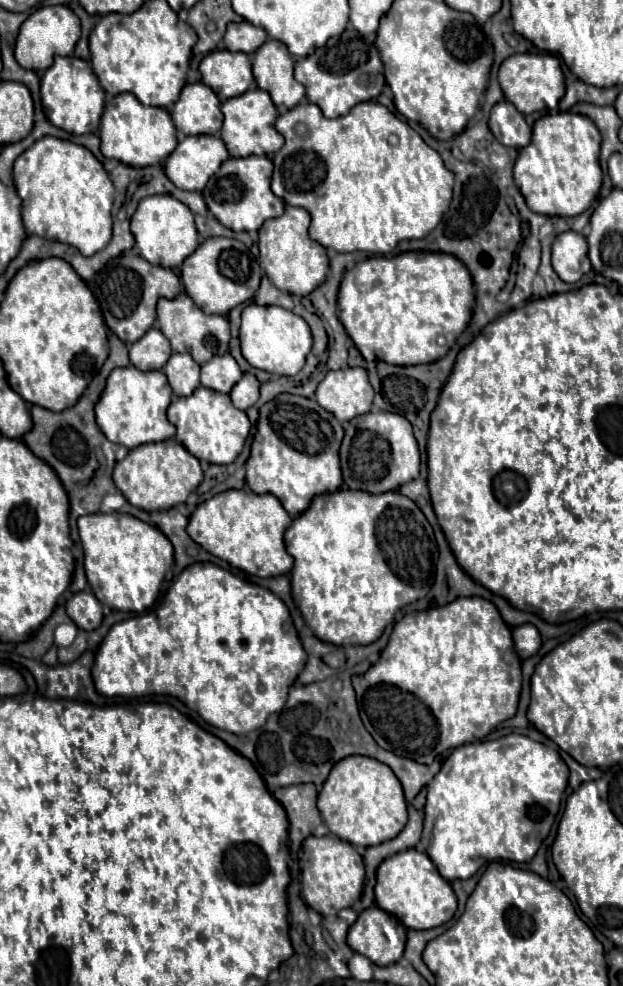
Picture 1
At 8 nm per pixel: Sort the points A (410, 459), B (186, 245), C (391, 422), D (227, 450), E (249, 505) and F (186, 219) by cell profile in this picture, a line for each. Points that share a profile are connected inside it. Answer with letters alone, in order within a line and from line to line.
A C
B F
D
E

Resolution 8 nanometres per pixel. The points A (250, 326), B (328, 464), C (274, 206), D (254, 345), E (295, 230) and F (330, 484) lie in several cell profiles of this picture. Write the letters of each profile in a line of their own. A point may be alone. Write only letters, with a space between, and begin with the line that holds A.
A D
B F
C
E

